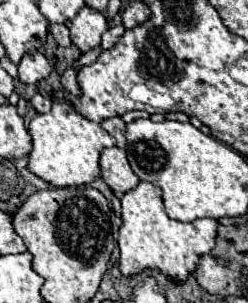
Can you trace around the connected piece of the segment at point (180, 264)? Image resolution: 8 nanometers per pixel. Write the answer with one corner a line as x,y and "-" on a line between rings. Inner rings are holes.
139,182
137,188
123,194
121,206
123,224
119,228
119,270
123,276
137,274
143,268
157,268
175,280
185,280
195,270
199,256
215,248
219,222
213,218
201,218
193,222
171,220
161,200
161,188
151,182

